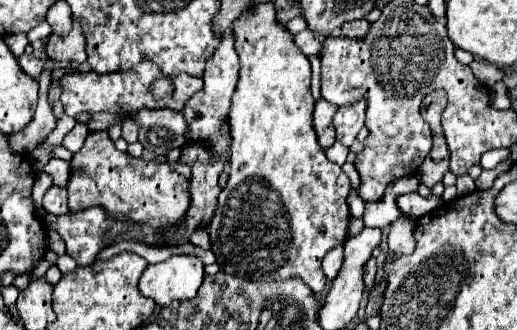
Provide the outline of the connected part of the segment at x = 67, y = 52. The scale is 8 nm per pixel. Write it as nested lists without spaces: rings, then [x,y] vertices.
[[[73,17],[73,29],[71,35],[67,35],[67,39],[55,39],[55,35],[49,35],[49,43],[47,43],[47,55],[63,65],[71,63],[83,63],[87,59],[85,53],[85,39],[83,39],[83,31],[79,27],[79,21]]]

